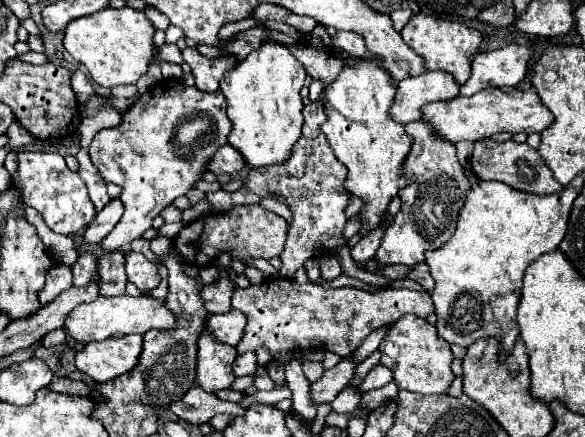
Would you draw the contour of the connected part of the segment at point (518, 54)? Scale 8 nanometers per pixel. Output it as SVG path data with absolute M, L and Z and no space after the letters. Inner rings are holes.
M509 44L485 54L479 54L471 68L473 74L467 84L461 86L461 96L471 96L483 88L499 88L499 86L517 86L525 74L529 60L533 56L533 48Z

